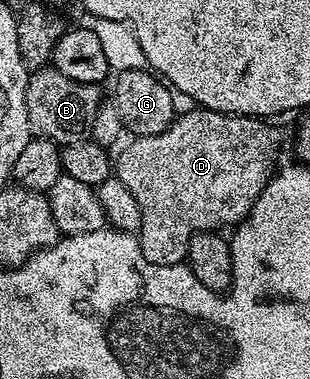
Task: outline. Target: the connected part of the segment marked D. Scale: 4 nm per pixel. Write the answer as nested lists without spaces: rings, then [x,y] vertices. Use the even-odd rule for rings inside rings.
[[[199,106],[193,107],[193,112],[181,111],[173,119],[172,125],[166,131],[160,132],[157,136],[137,136],[131,142],[129,148],[124,148],[120,152],[120,157],[115,157],[114,174],[119,180],[127,186],[130,194],[138,198],[138,210],[142,210],[142,226],[138,233],[140,249],[142,254],[148,259],[150,264],[178,264],[187,257],[188,243],[193,236],[197,234],[208,234],[213,230],[224,230],[227,224],[231,226],[239,225],[247,221],[249,212],[252,211],[254,202],[262,194],[262,190],[268,185],[270,177],[273,175],[272,168],[272,136],[268,133],[268,128],[263,119],[253,118],[250,116],[230,116],[227,112],[215,112],[209,108]]]

